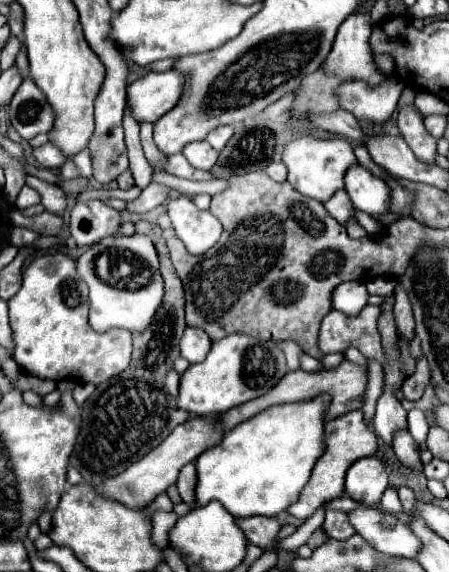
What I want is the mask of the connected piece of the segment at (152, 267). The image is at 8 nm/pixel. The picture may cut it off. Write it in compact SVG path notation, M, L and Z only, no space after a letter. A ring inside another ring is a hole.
M134 233L132 237L102 239L100 243L84 251L76 263L78 275L82 275L82 279L90 287L90 325L94 327L94 331L104 333L110 329L128 329L132 335L138 335L150 327L164 299L164 279L160 275L160 263L154 243L148 235ZM106 251L118 255L118 285L108 285L96 275L96 257Z

